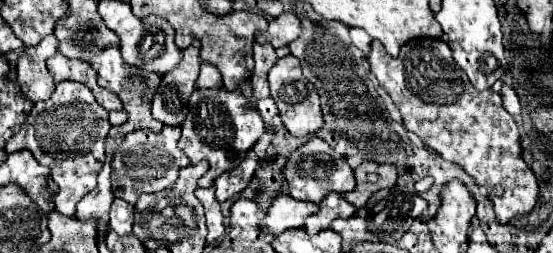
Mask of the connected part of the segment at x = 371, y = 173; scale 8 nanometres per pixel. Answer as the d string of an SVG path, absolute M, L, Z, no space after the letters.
M363 160L361 168L355 170L355 178L357 178L355 190L343 194L343 198L351 202L355 208L363 208L369 200L369 194L373 194L379 188L389 188L395 184L397 172L395 172L395 166L377 164L373 160Z

